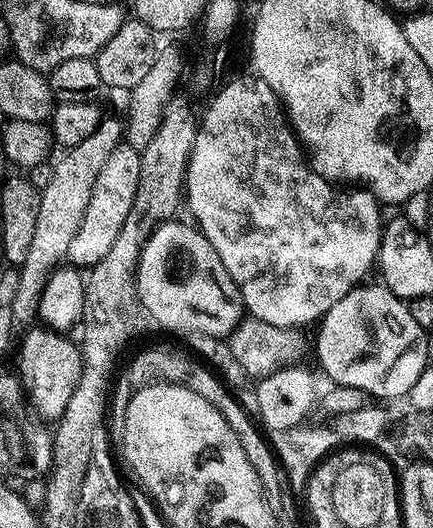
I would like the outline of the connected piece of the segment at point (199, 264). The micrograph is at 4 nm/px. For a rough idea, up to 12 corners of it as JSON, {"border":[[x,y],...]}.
{"border":[[190,221],[156,226],[135,273],[163,330],[226,339],[239,286]]}

